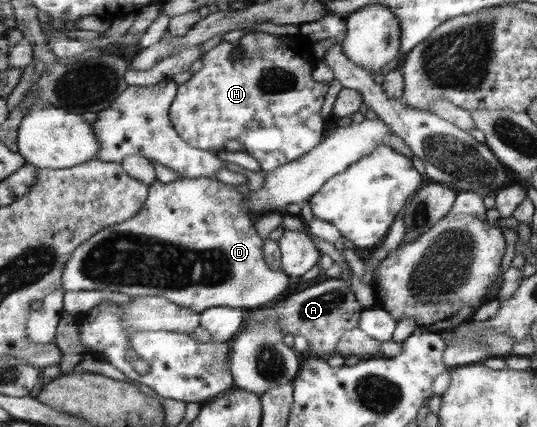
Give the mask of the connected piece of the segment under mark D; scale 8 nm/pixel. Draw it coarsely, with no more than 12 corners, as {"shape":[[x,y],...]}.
{"shape":[[150,184],[65,290],[248,311],[293,290],[237,187]]}

